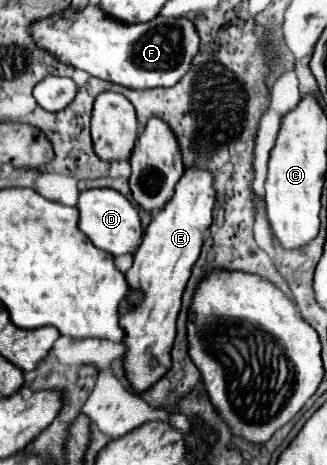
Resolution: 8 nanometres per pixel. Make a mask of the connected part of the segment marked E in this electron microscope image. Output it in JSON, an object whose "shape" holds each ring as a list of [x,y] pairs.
{"shape":[[[189,165],[185,175],[175,185],[173,197],[153,213],[143,241],[135,253],[131,269],[125,273],[133,289],[143,291],[141,303],[121,313],[121,327],[125,331],[125,373],[135,391],[149,389],[169,371],[169,351],[175,339],[175,321],[181,309],[181,295],[191,277],[191,267],[199,259],[203,235],[211,225],[215,205],[213,175],[207,169]]]}

